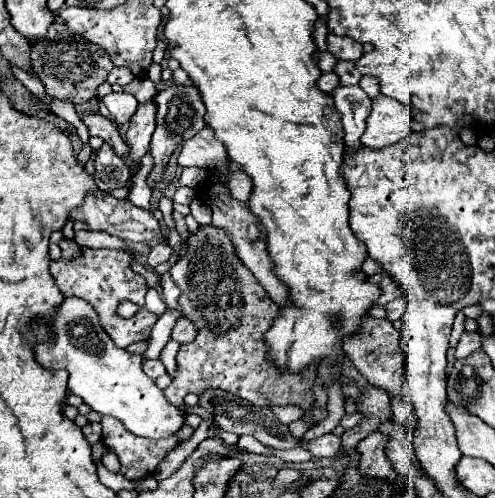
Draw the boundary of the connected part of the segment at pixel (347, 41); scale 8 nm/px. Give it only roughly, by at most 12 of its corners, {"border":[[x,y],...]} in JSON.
{"border":[[329,34],[327,52],[357,62],[363,46],[351,38]]}

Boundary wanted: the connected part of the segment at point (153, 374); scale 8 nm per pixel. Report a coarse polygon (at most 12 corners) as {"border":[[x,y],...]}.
{"border":[[145,360],[143,372],[149,378],[159,378],[165,374],[161,360]]}

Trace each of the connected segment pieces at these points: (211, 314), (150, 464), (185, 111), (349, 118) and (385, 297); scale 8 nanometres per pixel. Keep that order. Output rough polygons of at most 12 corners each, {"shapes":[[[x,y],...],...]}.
{"shapes":[[[213,226],[171,268],[195,322],[163,392],[313,410],[317,362],[267,358],[281,314]],[[103,416],[103,444],[117,454],[121,474],[137,480],[177,446],[177,436],[139,438]],[[169,84],[157,96],[155,160],[149,186],[173,150],[201,132],[205,104],[189,84]],[[361,86],[331,92],[347,150],[359,148],[371,98]],[[385,272],[369,276],[369,282],[381,288],[379,306],[401,296],[395,286]]]}

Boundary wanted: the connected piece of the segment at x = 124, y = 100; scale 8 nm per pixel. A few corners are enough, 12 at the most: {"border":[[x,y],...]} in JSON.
{"border":[[111,92],[103,98],[119,124],[135,114],[135,96]]}

